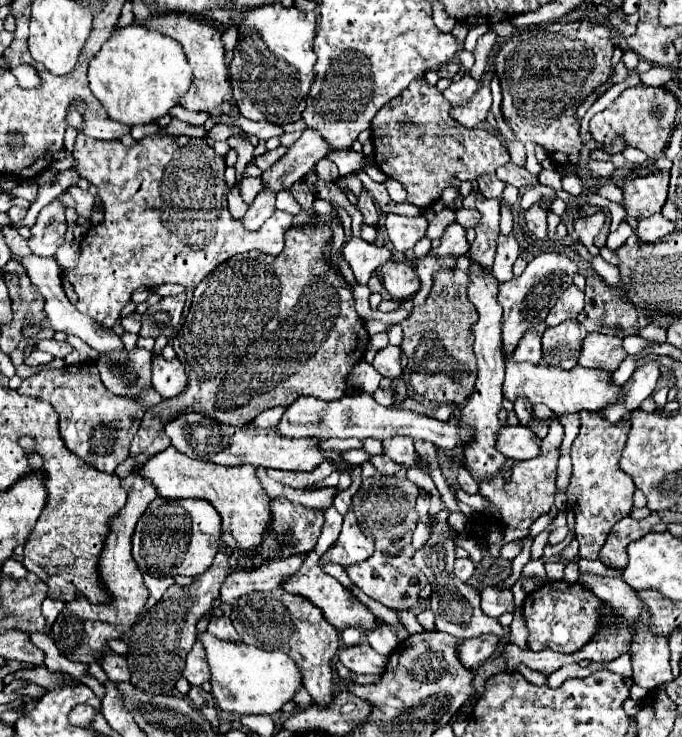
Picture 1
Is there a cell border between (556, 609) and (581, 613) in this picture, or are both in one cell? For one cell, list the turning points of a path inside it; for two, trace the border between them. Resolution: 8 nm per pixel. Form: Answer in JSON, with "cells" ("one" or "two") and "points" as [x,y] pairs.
{"cells":"one","points":[[568,622]]}

